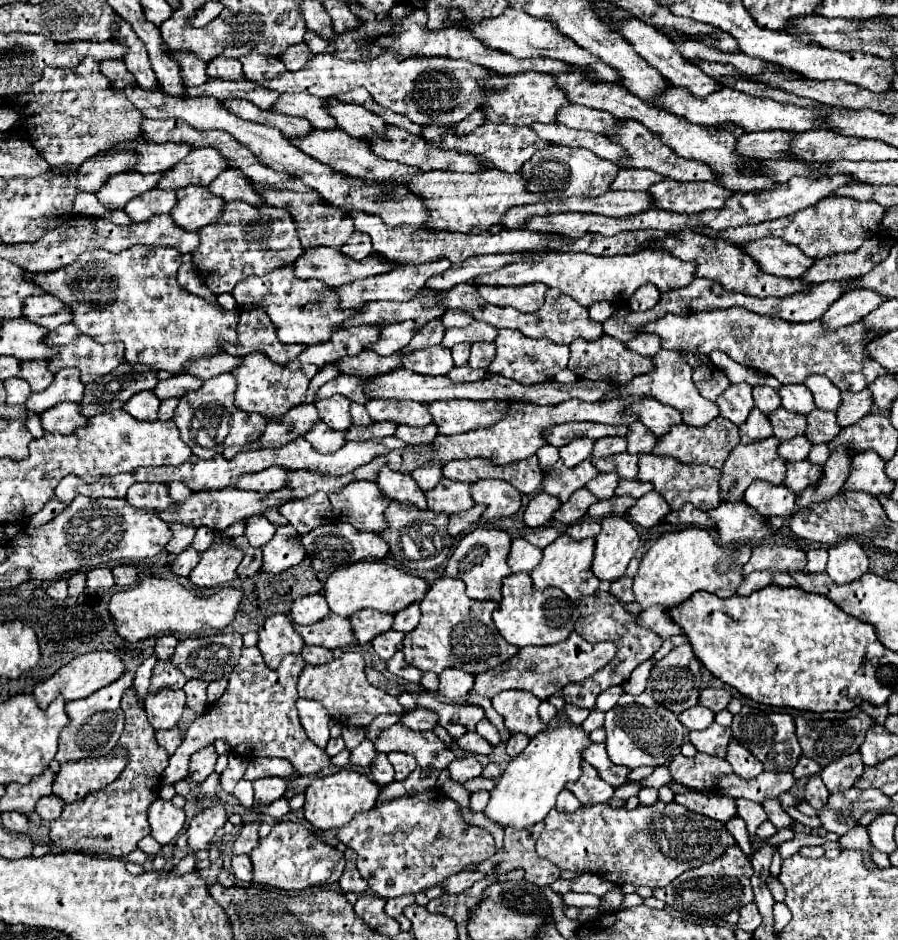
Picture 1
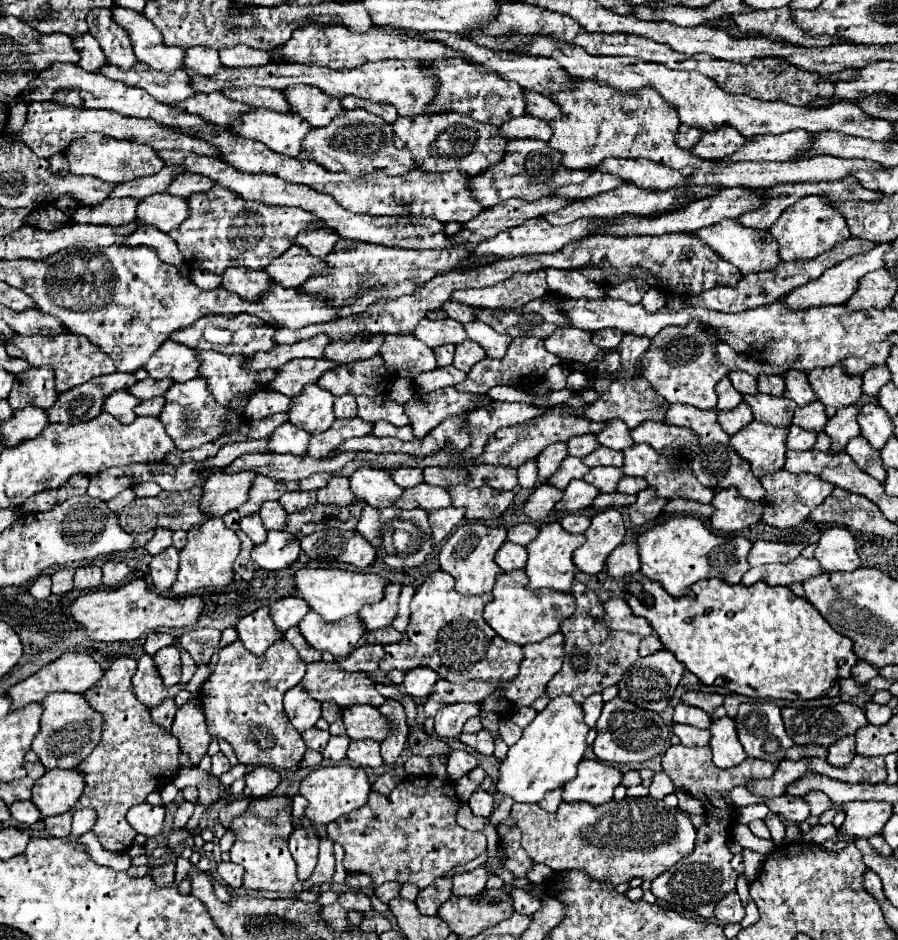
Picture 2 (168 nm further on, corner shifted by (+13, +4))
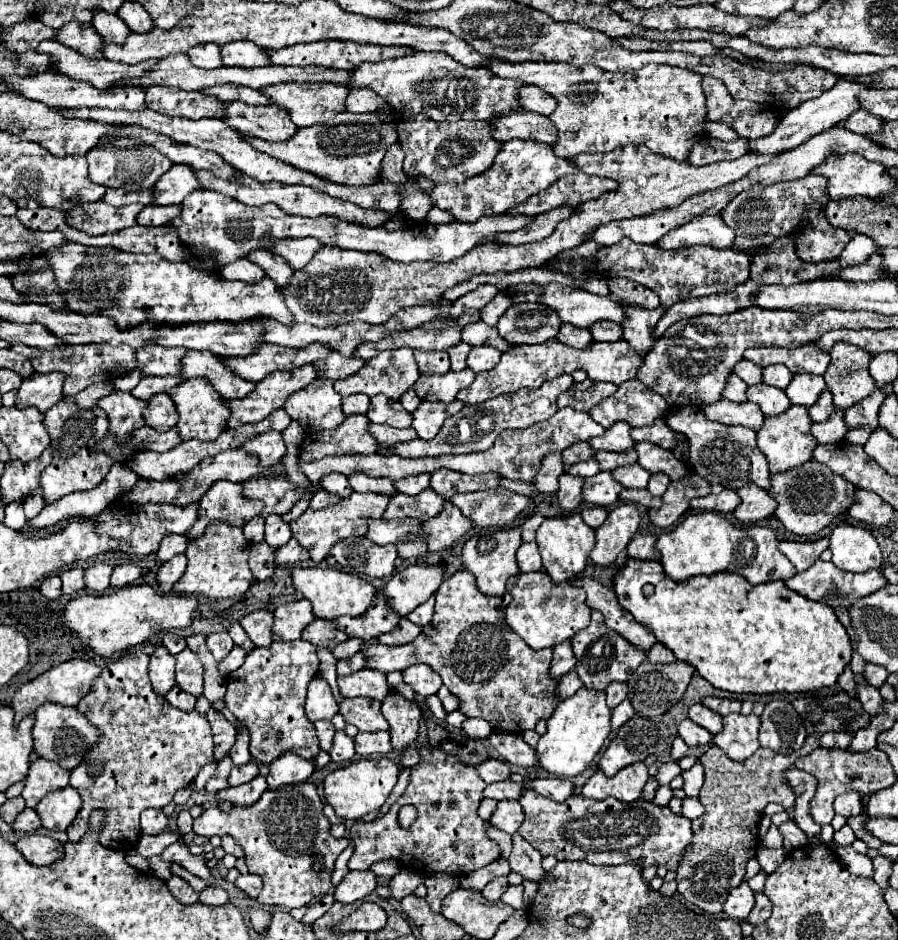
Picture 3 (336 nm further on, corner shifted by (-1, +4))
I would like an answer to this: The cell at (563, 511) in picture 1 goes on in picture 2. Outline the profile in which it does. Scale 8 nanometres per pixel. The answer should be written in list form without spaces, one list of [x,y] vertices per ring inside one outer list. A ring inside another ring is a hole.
[[[574,479],[572,483],[568,483],[568,487],[564,489],[562,499],[556,503],[554,509],[558,513],[578,513],[578,511],[590,507],[598,493],[600,491],[596,487],[592,487],[592,485],[588,485],[586,481]]]

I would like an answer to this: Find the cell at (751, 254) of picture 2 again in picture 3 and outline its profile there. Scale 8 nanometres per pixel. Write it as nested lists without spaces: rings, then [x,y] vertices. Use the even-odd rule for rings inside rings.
[[[720,215],[694,219],[682,227],[670,231],[656,245],[662,249],[682,249],[692,245],[710,245],[716,249],[730,249],[734,243],[734,233],[726,223],[722,223]]]

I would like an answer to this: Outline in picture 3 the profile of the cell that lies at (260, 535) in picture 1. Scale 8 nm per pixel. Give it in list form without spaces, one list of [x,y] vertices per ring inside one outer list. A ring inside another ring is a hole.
[[[270,515],[266,517],[266,535],[264,535],[264,541],[278,549],[282,547],[288,539],[292,537],[292,531],[290,531],[290,525],[286,521],[282,521],[280,515]]]

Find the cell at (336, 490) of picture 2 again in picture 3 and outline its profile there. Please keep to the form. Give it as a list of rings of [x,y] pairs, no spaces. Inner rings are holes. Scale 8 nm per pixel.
[[[330,473],[330,475],[322,477],[320,479],[320,487],[326,489],[328,493],[338,495],[338,497],[348,497],[352,493],[348,477],[346,475],[338,475],[338,473]]]

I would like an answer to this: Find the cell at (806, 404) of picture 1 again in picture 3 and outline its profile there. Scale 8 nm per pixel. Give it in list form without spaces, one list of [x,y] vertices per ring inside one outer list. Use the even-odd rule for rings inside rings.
[[[770,365],[770,367],[764,367],[762,381],[766,385],[778,387],[778,389],[786,389],[788,383],[792,381],[792,371],[786,365]]]

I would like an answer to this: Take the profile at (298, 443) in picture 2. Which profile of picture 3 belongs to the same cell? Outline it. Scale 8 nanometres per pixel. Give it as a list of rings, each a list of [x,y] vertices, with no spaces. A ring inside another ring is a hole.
[[[278,431],[258,433],[254,439],[246,441],[246,445],[242,449],[248,451],[248,455],[258,457],[258,461],[262,465],[276,465],[276,463],[280,463],[280,459],[286,453],[282,433],[278,433]]]

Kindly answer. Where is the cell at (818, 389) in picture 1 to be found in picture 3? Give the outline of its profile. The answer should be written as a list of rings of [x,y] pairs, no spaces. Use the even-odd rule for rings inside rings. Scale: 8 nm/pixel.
[[[802,373],[802,375],[794,375],[794,379],[790,381],[790,387],[786,387],[786,395],[790,403],[810,407],[818,399],[822,389],[826,389],[824,377]]]

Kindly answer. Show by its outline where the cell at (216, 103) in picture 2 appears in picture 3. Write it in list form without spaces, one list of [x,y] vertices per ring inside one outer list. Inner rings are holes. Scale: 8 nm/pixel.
[[[144,87],[146,91],[146,107],[170,117],[186,117],[186,119],[204,119],[224,115],[222,101],[216,97],[202,95],[200,91],[174,91],[174,87]]]

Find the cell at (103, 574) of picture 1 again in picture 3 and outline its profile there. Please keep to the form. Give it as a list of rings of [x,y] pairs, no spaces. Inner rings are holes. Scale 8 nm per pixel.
[[[104,563],[88,567],[84,573],[86,589],[94,595],[102,595],[110,587],[110,573],[112,573],[112,567],[104,565]]]

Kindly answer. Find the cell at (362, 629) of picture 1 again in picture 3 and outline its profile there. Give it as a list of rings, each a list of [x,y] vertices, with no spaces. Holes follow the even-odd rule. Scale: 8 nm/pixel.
[[[410,565],[392,575],[384,593],[390,599],[390,607],[406,617],[412,609],[416,609],[430,595],[434,595],[442,581],[442,565]]]

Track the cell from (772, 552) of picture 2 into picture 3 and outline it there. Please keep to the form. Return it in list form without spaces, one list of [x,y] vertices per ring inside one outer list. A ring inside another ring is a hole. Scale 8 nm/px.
[[[828,537],[818,539],[818,541],[806,541],[806,543],[782,541],[778,545],[778,549],[794,563],[794,567],[798,571],[804,571],[804,569],[808,569],[808,567],[814,565],[814,561],[820,557],[820,553],[824,549],[828,549]]]

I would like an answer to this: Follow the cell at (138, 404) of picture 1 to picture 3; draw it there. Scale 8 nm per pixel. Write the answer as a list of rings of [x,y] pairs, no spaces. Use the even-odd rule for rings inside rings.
[[[110,393],[98,401],[98,407],[106,411],[108,417],[108,431],[118,439],[118,443],[128,445],[132,439],[132,433],[140,427],[144,427],[144,417],[142,411],[148,401],[140,401],[132,397],[130,393]]]

